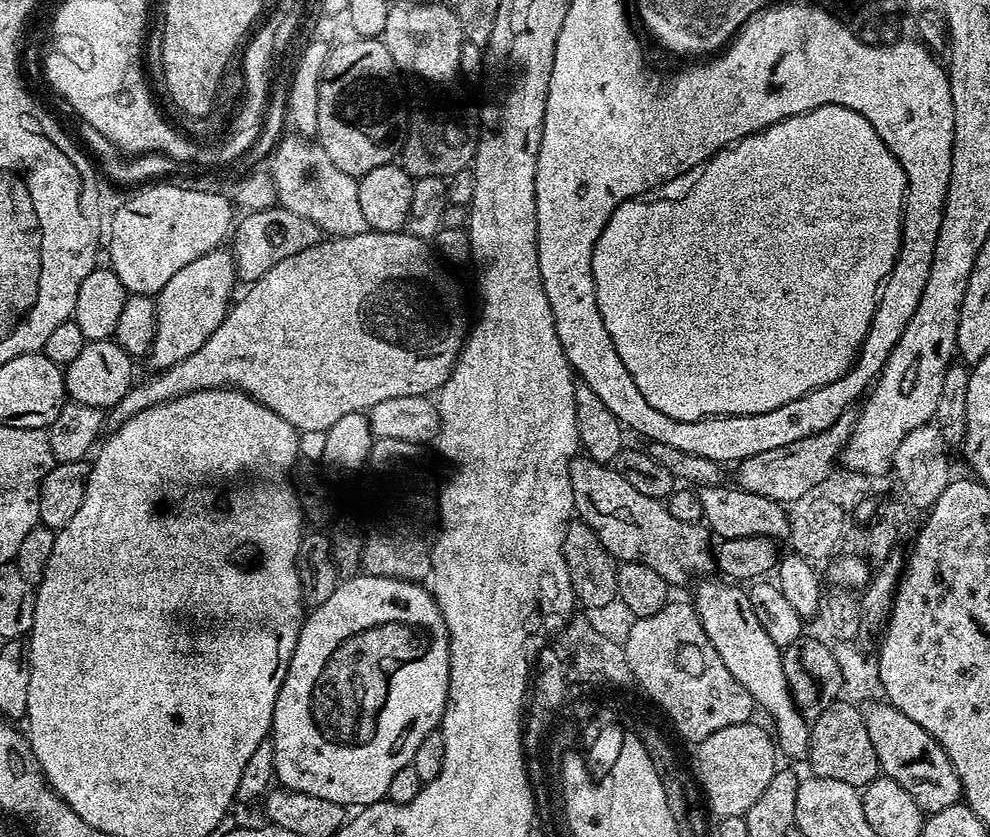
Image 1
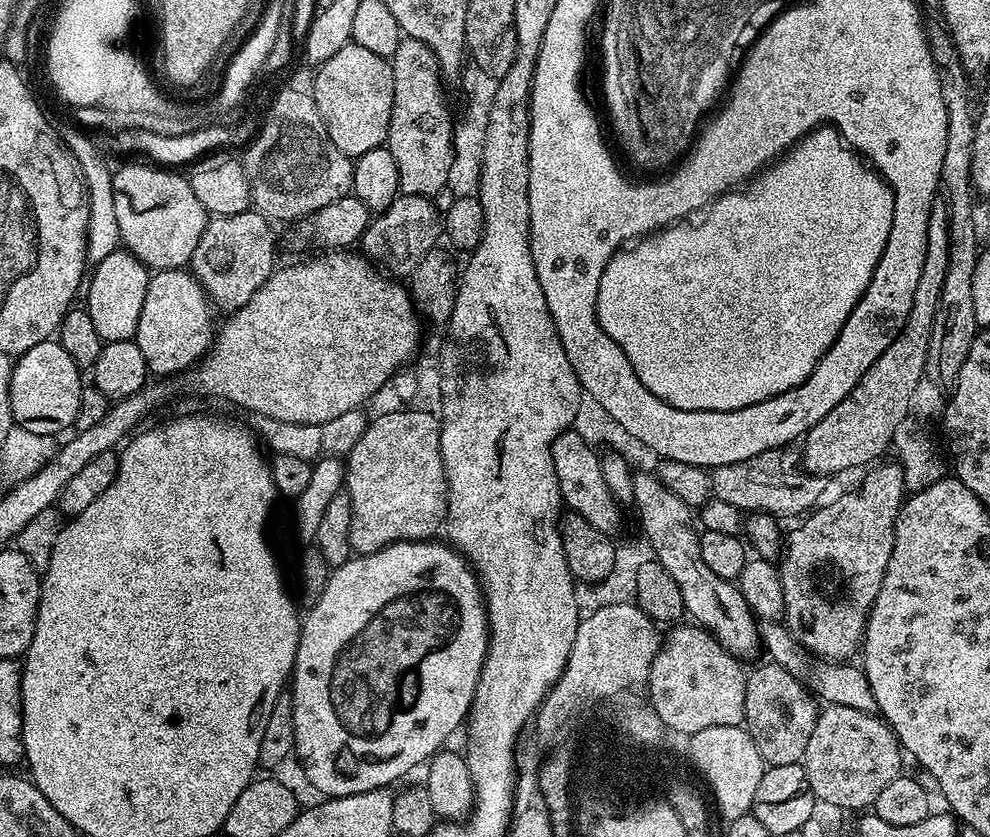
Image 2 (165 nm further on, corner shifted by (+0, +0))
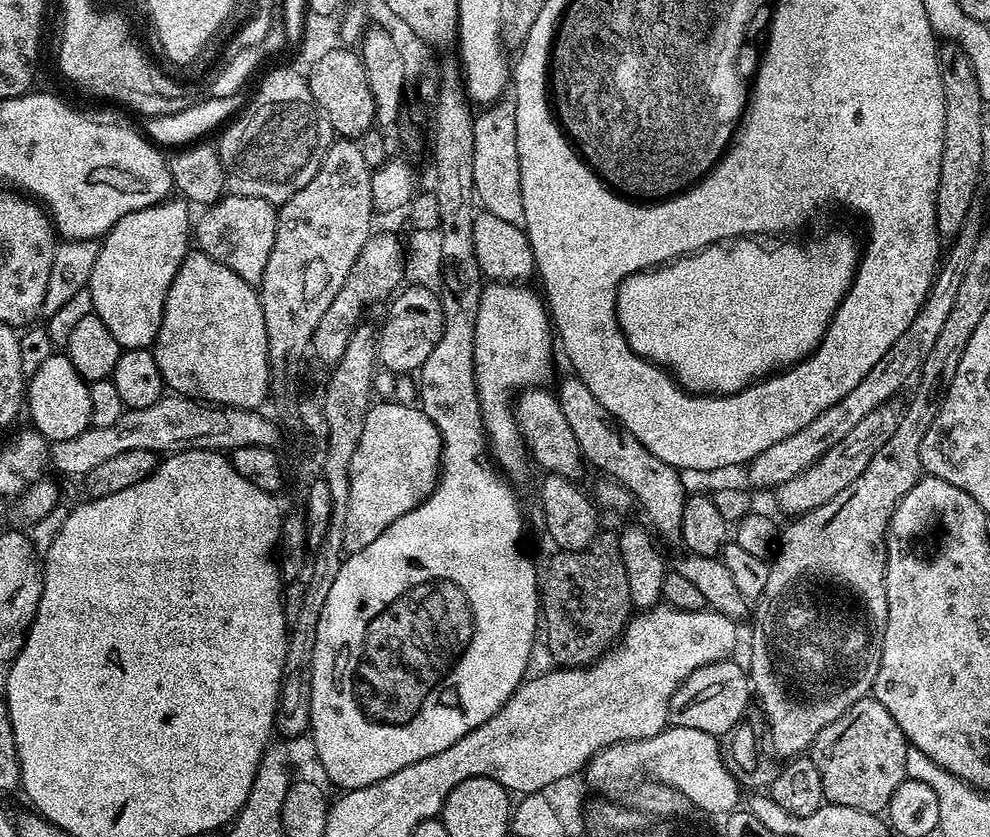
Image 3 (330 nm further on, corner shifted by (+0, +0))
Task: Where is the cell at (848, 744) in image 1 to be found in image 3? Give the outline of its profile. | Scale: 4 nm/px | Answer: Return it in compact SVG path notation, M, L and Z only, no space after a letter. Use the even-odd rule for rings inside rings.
M874 698L854 702L846 714L834 718L830 726L822 729L810 749L810 759L814 766L818 766L818 775L822 778L825 801L838 806L854 806L854 810L883 813L890 802L890 794L894 794L894 790L898 790L898 786L906 779L906 750L909 746L898 722L890 718L890 710L886 710L882 702Z

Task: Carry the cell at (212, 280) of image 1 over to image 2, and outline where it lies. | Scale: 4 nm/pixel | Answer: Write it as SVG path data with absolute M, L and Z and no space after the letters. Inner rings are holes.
M247 210L229 216L215 216L209 219L202 230L202 238L198 238L198 246L190 261L190 271L203 286L205 294L217 309L224 314L231 314L236 309L246 306L250 298L272 277L276 260L276 240L272 237L273 225L255 210Z

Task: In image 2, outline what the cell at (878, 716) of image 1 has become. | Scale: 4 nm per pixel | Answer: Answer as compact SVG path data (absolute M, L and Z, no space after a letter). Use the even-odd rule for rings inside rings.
M760 620L758 627L760 629L760 642L763 651L768 651L767 659L782 666L788 670L794 678L803 681L806 676L806 684L809 689L819 699L824 699L825 705L837 704L838 706L850 706L850 710L862 710L863 712L876 712L876 703L872 697L872 691L868 685L868 680L864 677L863 667L856 668L852 662L812 662L816 664L808 664L810 661L810 653L808 649L802 647L797 640L788 631L783 623L775 620Z

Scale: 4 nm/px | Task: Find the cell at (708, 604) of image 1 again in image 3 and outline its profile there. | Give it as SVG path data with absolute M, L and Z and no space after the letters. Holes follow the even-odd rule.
M568 374L561 382L558 399L570 430L574 430L574 438L578 438L583 459L587 463L589 460L598 471L605 472L605 477L611 478L631 493L633 501L638 506L640 504L648 515L653 524L651 527L659 537L679 541L686 499L684 484L680 481L681 473L662 462L662 458L654 458L654 454L650 454L650 450L646 450L646 446L642 446L642 442L638 442L630 430L612 419L610 410L606 410L606 406L602 406L602 402L590 394L590 386L586 386L586 382L582 382L576 375Z

